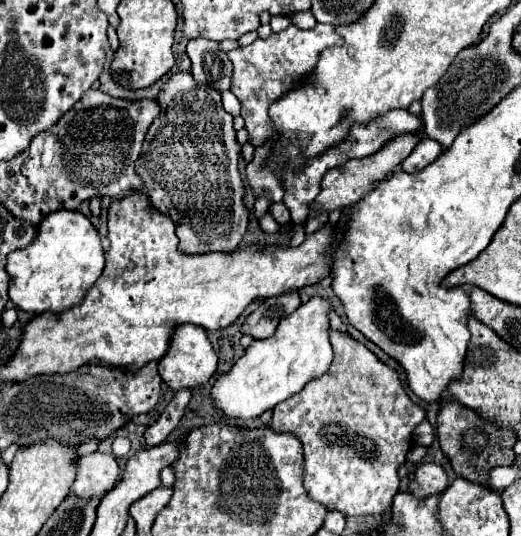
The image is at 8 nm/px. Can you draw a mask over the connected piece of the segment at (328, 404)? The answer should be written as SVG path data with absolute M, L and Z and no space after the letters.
M330 330L334 360L328 372L300 392L276 406L270 428L284 434L294 434L304 446L304 490L308 496L328 510L338 510L344 516L392 514L394 496L400 488L398 468L406 454L414 448L412 432L426 418L426 412L410 400L396 370L382 364L362 342L340 330Z

